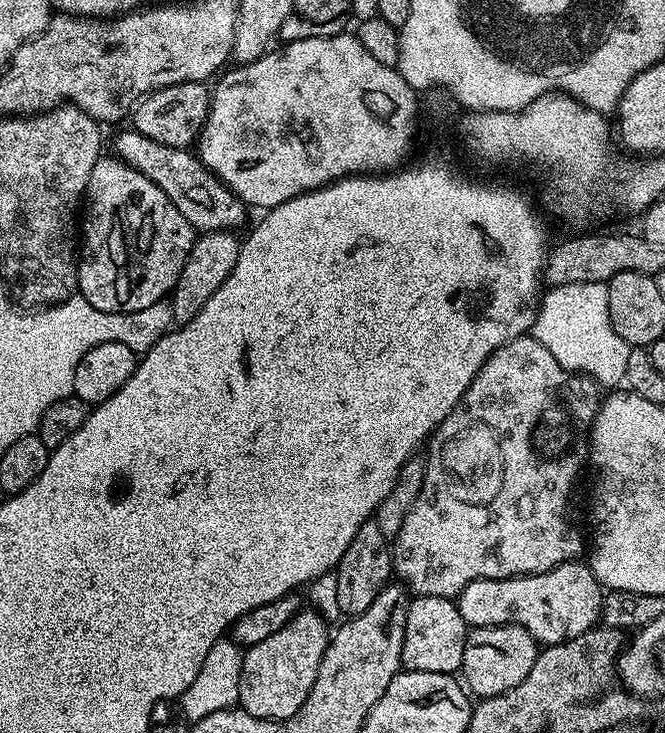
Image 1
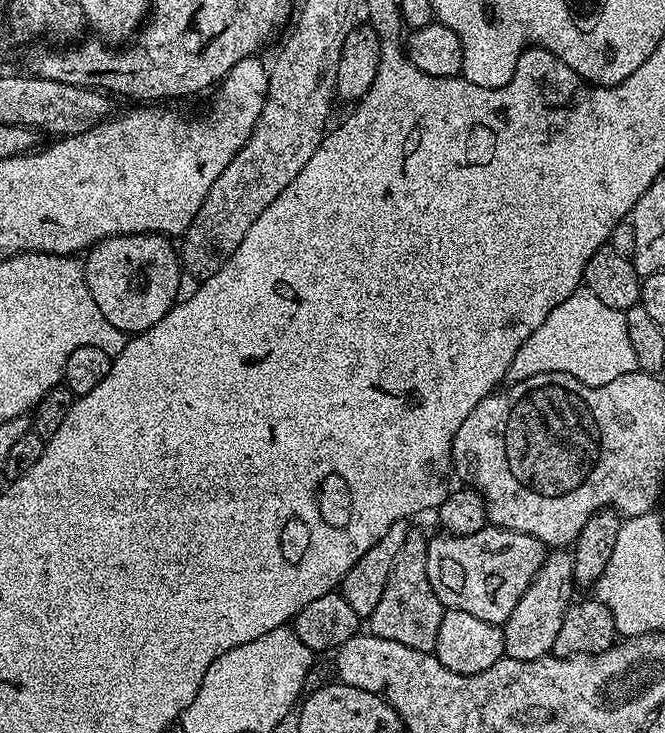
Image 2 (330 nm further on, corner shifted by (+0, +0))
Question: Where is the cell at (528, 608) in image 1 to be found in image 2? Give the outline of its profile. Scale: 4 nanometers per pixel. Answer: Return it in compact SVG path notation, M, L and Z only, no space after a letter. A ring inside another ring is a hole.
M486 526L478 534L432 536L428 542L426 574L445 609L466 610L482 622L503 626L514 606L544 564L546 546L530 534Z

